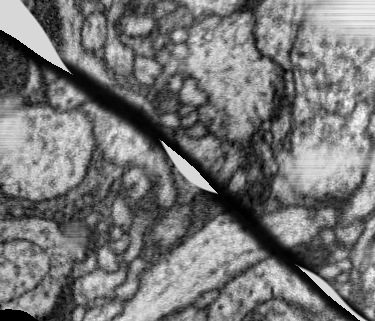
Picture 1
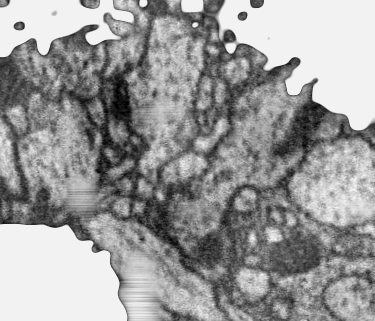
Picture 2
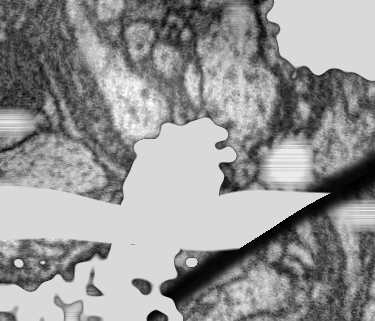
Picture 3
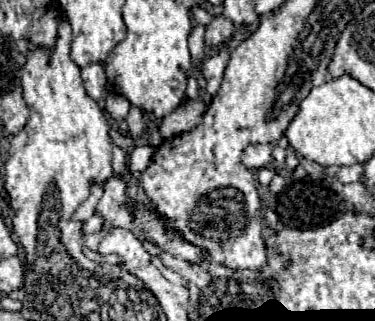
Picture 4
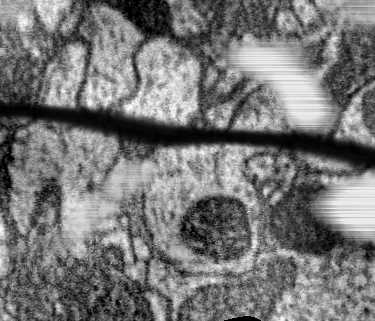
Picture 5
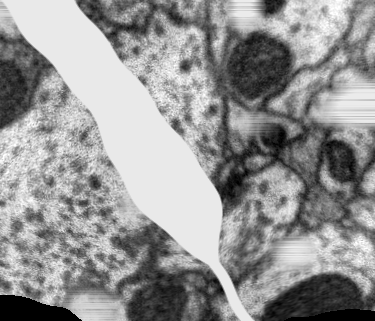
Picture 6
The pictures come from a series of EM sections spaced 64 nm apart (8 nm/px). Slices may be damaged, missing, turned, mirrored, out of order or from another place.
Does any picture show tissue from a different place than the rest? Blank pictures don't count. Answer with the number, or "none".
6

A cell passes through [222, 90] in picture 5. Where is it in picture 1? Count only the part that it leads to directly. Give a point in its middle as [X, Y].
[147, 71]

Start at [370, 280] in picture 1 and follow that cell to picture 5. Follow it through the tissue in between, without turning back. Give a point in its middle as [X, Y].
[0, 261]

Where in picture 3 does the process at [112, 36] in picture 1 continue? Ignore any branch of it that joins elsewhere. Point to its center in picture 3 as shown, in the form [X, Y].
[138, 37]

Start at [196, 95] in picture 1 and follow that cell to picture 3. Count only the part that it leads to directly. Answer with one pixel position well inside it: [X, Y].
[191, 82]

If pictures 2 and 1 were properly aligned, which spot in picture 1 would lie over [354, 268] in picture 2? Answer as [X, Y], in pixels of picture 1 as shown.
[19, 234]

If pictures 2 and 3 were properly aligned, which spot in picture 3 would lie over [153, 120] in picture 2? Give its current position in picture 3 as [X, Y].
[247, 128]

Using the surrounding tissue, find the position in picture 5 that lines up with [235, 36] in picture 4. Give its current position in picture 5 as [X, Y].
[247, 85]

